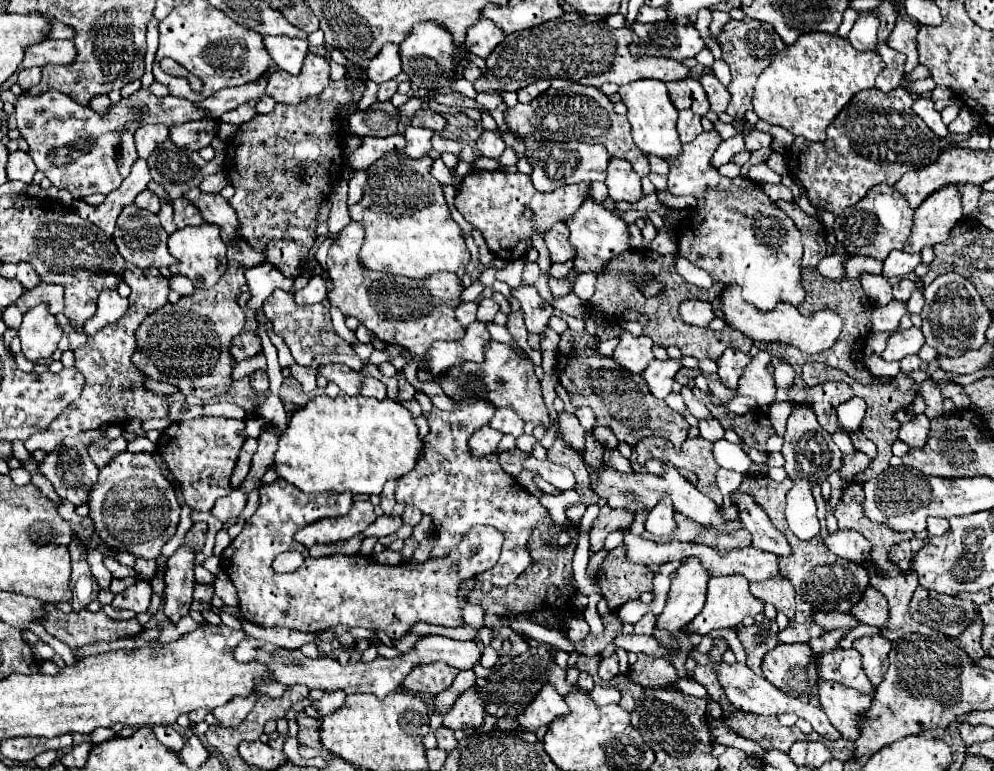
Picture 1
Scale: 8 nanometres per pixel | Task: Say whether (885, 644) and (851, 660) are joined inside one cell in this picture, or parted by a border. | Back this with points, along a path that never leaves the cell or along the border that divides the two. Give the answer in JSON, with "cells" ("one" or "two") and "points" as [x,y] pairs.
{"cells":"two","points":[[851,647],[861,653],[865,675],[867,675],[869,681],[875,687]]}

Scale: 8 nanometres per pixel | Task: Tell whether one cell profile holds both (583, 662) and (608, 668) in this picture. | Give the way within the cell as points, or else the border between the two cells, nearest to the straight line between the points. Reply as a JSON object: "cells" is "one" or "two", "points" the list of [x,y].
{"cells":"two","points":[[602,659],[598,666],[598,674],[599,677],[602,679],[603,683]]}

